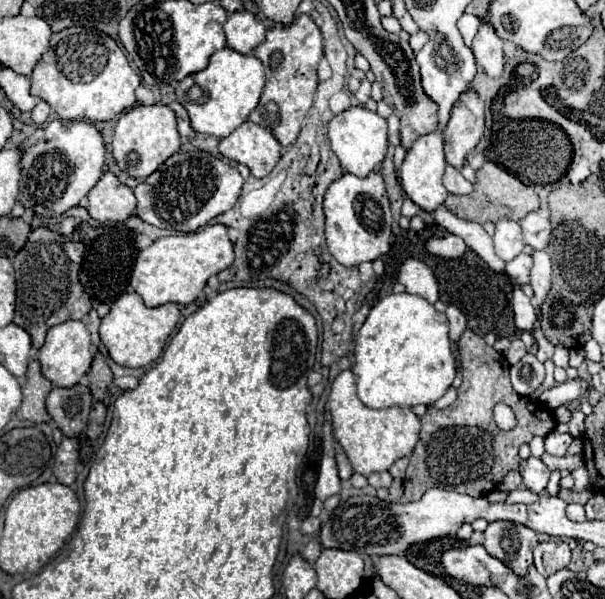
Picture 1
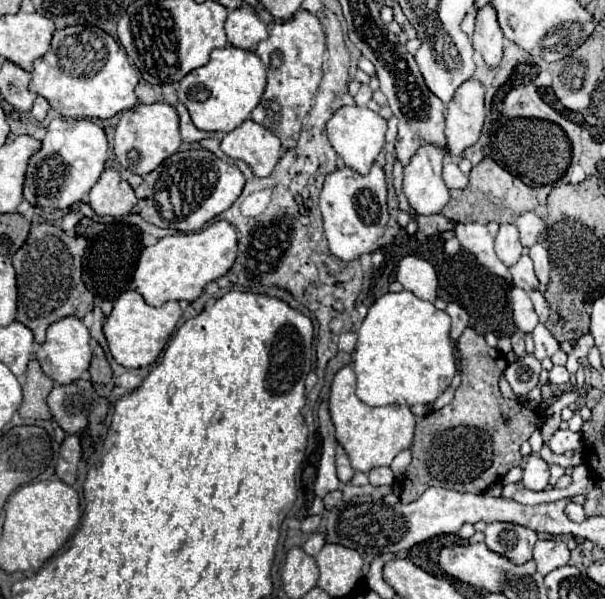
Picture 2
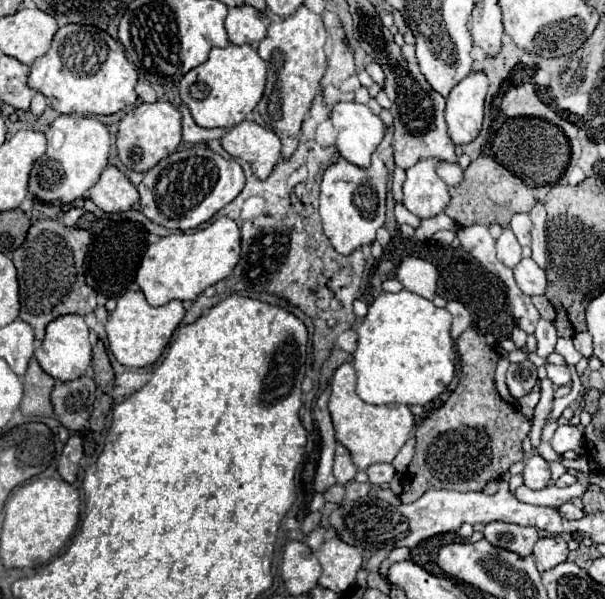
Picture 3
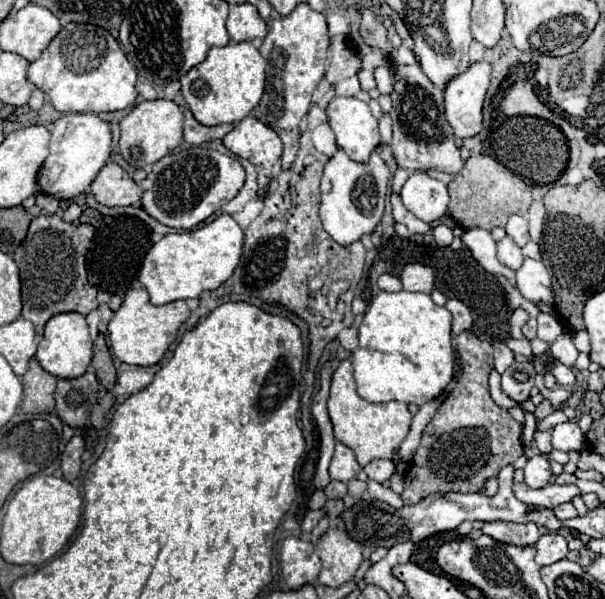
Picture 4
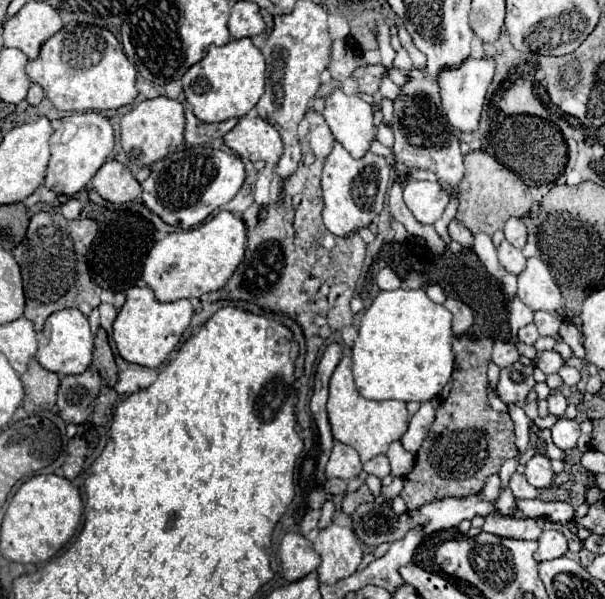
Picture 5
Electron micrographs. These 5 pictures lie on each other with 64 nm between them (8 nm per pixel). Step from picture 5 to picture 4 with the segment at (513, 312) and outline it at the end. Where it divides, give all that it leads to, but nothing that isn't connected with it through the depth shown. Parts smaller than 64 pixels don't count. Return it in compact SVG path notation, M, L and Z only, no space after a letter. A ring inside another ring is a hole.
M516 308L514 310L514 314L512 314L512 318L510 318L510 334L512 334L512 338L524 338L522 336L522 326L526 324L530 320L530 316L528 316L528 312L526 310L522 310L522 308Z

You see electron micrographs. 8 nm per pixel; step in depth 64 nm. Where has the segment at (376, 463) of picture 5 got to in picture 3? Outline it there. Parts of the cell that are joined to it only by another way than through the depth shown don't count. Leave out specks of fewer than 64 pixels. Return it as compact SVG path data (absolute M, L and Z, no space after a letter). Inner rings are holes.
M382 462L372 464L372 466L366 468L366 474L368 474L368 478L370 478L370 484L376 484L376 486L388 484L388 482L392 480L394 472L396 472L396 470L394 470L392 464L382 464Z

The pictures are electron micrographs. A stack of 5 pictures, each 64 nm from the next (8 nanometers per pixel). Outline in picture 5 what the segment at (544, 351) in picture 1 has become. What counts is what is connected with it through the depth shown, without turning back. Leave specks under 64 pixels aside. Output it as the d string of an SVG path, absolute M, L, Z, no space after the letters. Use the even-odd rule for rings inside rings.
M534 312L534 324L536 324L540 336L558 336L560 320L548 312Z

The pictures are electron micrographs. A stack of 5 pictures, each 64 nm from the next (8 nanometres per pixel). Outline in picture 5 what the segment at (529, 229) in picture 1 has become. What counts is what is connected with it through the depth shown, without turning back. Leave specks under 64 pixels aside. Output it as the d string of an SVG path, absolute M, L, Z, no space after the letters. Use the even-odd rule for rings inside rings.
M510 218L510 220L506 222L506 226L504 226L504 236L506 236L506 240L508 240L512 246L524 248L526 236L528 236L524 222L522 222L520 218Z

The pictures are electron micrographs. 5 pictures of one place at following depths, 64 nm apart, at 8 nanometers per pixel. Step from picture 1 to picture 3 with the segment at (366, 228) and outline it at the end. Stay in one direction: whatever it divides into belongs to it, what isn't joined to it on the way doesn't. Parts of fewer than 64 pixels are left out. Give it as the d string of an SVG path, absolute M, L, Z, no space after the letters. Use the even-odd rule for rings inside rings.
M378 154L372 156L372 164L368 168L360 168L342 156L332 162L320 184L320 218L324 226L324 234L330 238L332 246L340 254L350 254L358 246L370 244L376 238L376 230L386 220L386 186L388 186L388 170Z

